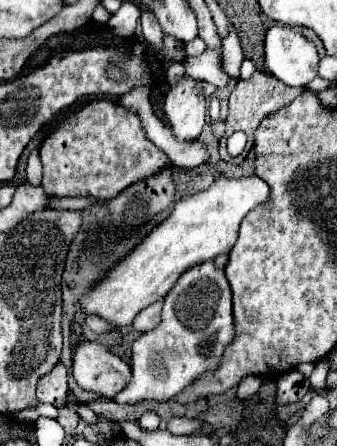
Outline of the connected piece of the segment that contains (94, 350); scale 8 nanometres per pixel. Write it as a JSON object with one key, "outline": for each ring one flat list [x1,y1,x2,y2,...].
{"outline":[[78,342,72,354,72,374,78,386,112,398,132,380,130,364,96,342]]}

